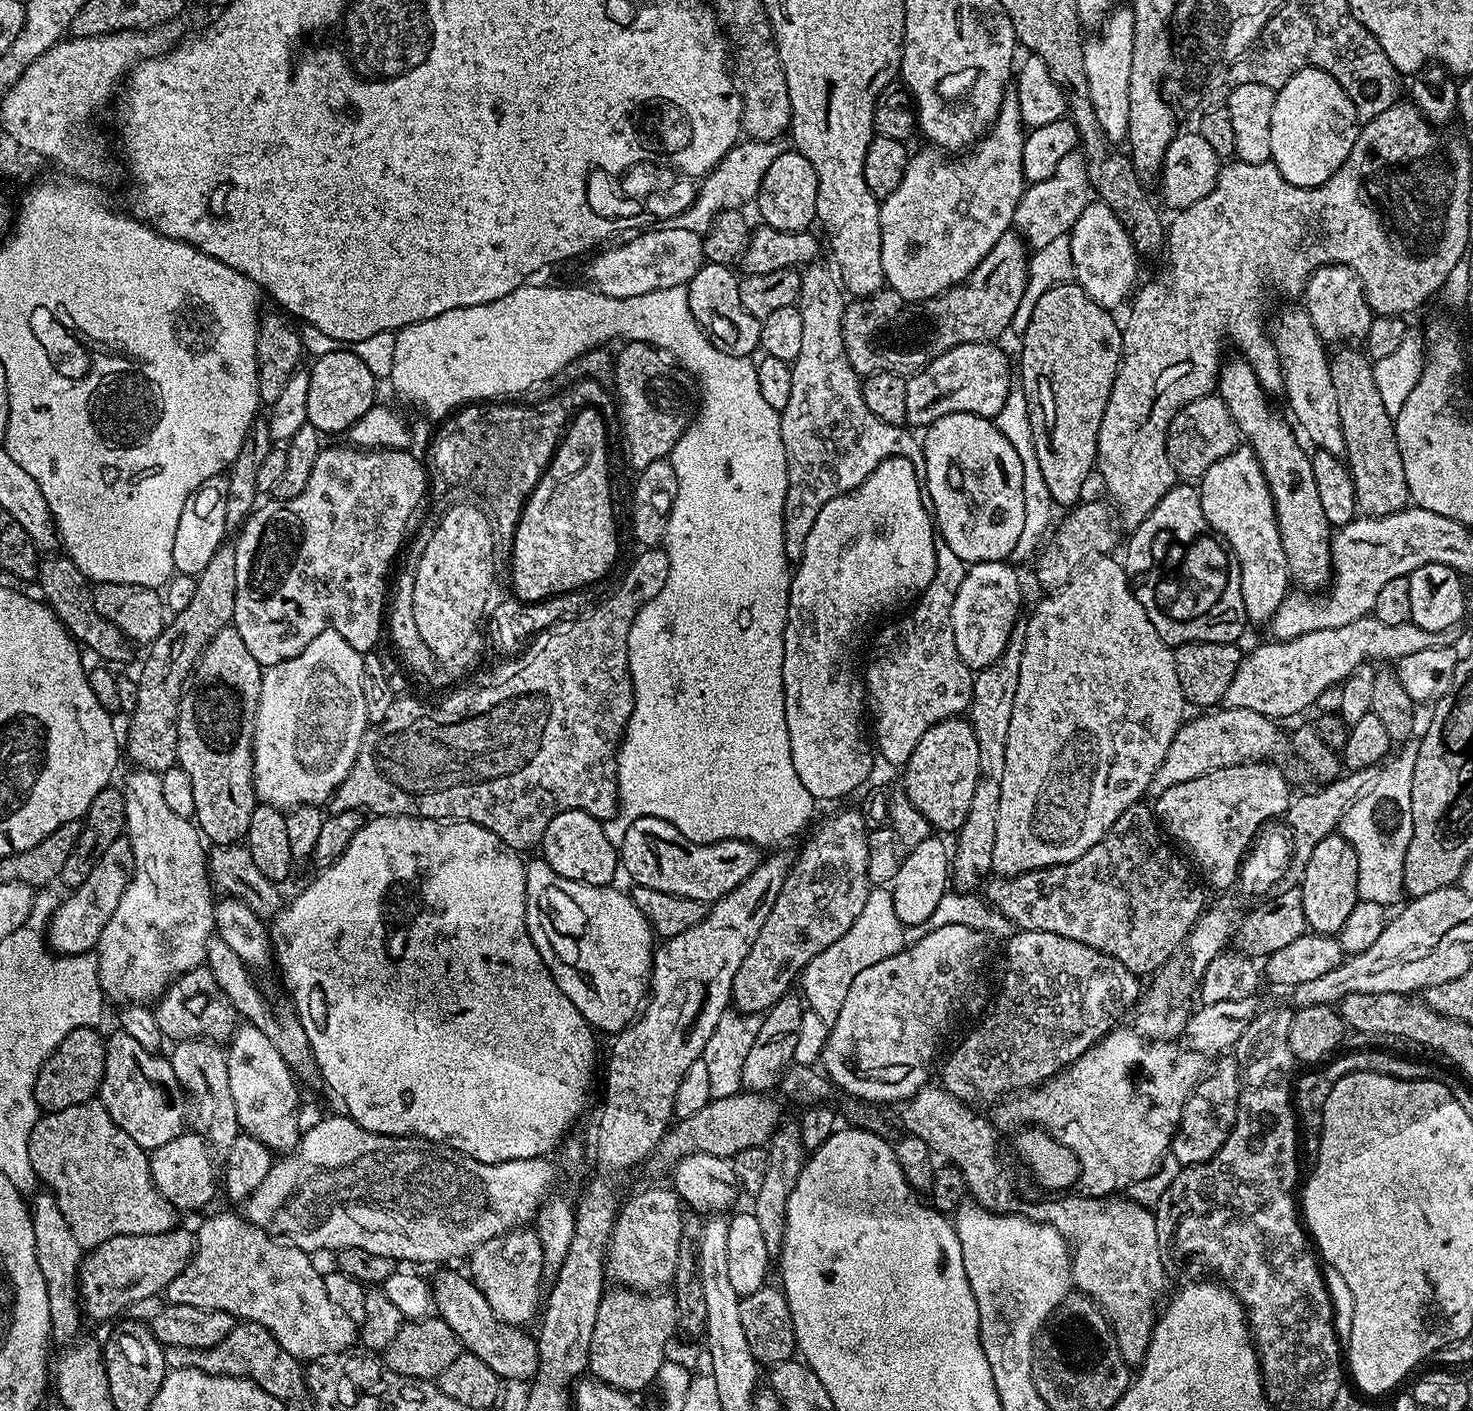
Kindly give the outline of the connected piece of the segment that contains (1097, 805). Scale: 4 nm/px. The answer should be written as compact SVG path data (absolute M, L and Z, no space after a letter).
M1097 555L1095 558L1089 559L1068 584L1053 591L1051 594L1045 595L1045 600L1037 606L1032 612L1032 617L1026 620L1024 629L1026 630L1026 638L1022 646L1022 666L1018 669L1018 691L1014 693L1014 710L1010 714L1010 734L1006 734L1006 770L1002 774L1002 802L998 802L998 834L994 834L994 858L992 859L992 872L997 877L1007 878L1009 876L1021 876L1024 872L1033 872L1039 868L1049 868L1055 864L1068 864L1074 858L1078 858L1082 854L1086 854L1086 850L1090 850L1096 845L1101 838L1110 830L1110 826L1116 819L1126 811L1131 804L1137 803L1141 799L1143 792L1147 793L1152 787L1152 779L1156 777L1157 770L1162 766L1162 762L1166 758L1166 750L1170 750L1170 742L1174 742L1174 734L1180 729L1180 725L1186 719L1186 701L1182 694L1182 685L1178 682L1178 666L1176 665L1176 653L1166 642L1162 642L1162 638L1158 638L1158 630L1154 630L1154 622L1150 622L1150 618L1146 614L1146 610L1142 606L1142 602L1138 602L1135 592L1132 590L1128 575L1124 573L1123 563L1119 559L1114 559L1111 555Z

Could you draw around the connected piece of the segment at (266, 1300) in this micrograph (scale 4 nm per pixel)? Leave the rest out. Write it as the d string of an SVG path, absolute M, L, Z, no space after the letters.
M232 1212L202 1221L194 1235L196 1253L186 1270L168 1284L167 1303L226 1310L241 1321L258 1322L274 1334L286 1354L301 1362L332 1356L357 1343L358 1325L326 1298L321 1269L312 1265L309 1253L267 1236L243 1215Z

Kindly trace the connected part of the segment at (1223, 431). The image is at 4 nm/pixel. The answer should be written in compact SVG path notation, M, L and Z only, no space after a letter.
M1213 394L1198 398L1178 410L1168 427L1166 454L1181 481L1196 482L1210 466L1214 466L1214 462L1230 455L1241 440L1226 402L1219 394Z

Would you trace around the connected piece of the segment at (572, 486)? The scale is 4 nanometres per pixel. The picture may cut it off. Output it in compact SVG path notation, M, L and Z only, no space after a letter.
M585 406L571 417L570 423L563 429L564 437L560 440L560 445L555 445L552 458L548 462L548 469L542 474L538 486L532 491L532 496L526 502L524 511L520 514L520 521L516 527L516 533L512 539L512 588L516 591L516 596L525 605L538 604L542 600L551 600L559 597L559 592L568 592L571 588L584 588L587 584L592 584L595 580L600 580L616 564L616 555L620 552L620 540L616 537L616 512L612 509L612 484L608 481L608 424L604 421L604 416L593 406Z

